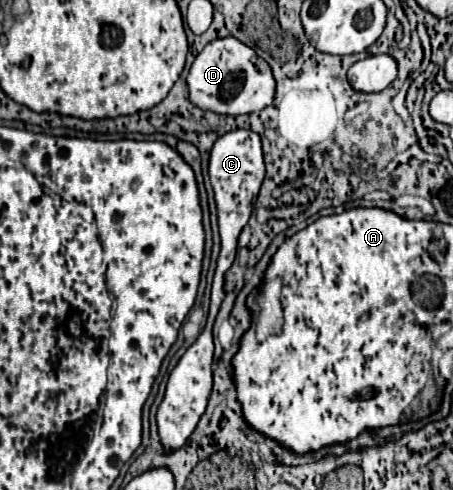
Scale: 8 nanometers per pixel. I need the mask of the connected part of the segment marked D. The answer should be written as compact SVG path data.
M229 35L227 43L207 43L205 49L195 57L189 75L187 75L191 103L203 111L225 113L225 115L243 115L255 113L269 107L275 99L275 77L265 63L251 47L241 43L237 37Z

